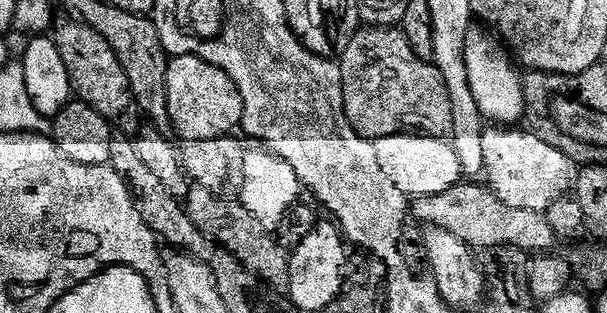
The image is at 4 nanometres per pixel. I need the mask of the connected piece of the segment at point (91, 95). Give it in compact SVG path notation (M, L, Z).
M81 19L59 20L52 29L52 39L68 67L68 79L73 96L83 101L92 111L100 111L111 129L122 135L134 135L143 128L144 118L138 108L128 75L108 39Z

